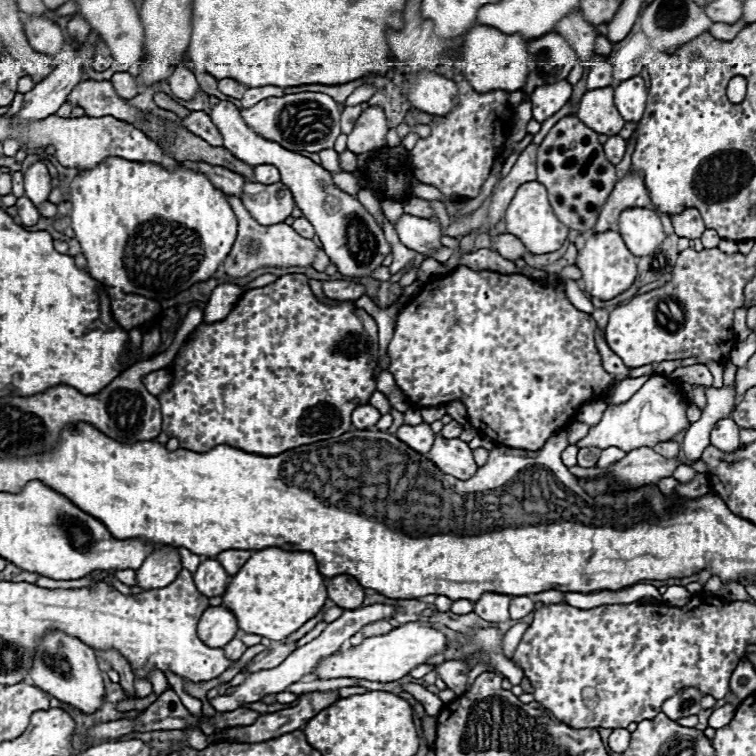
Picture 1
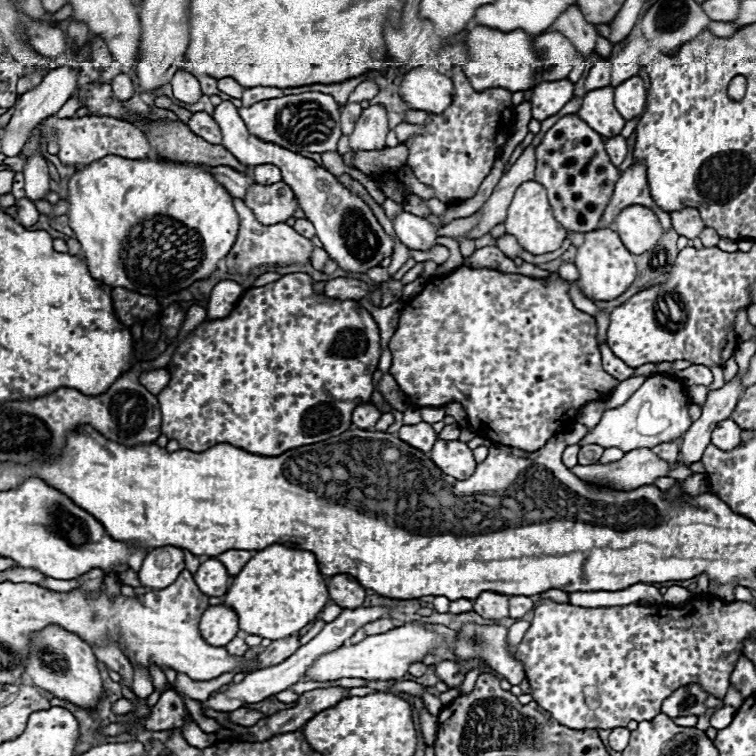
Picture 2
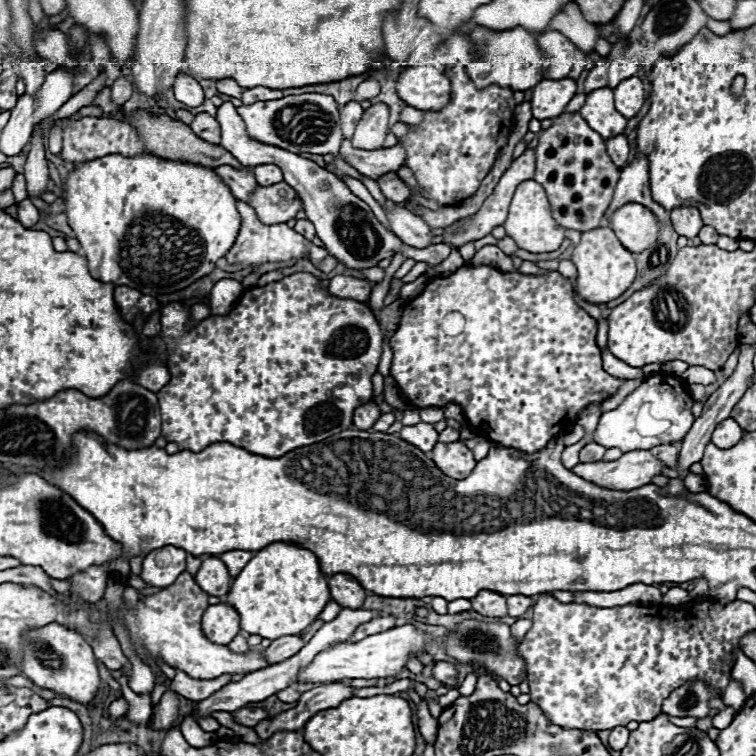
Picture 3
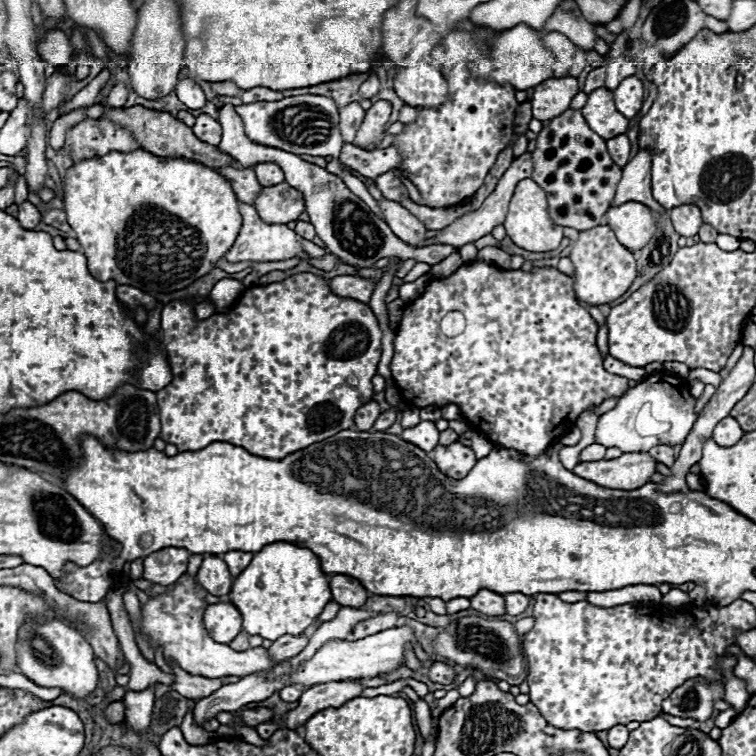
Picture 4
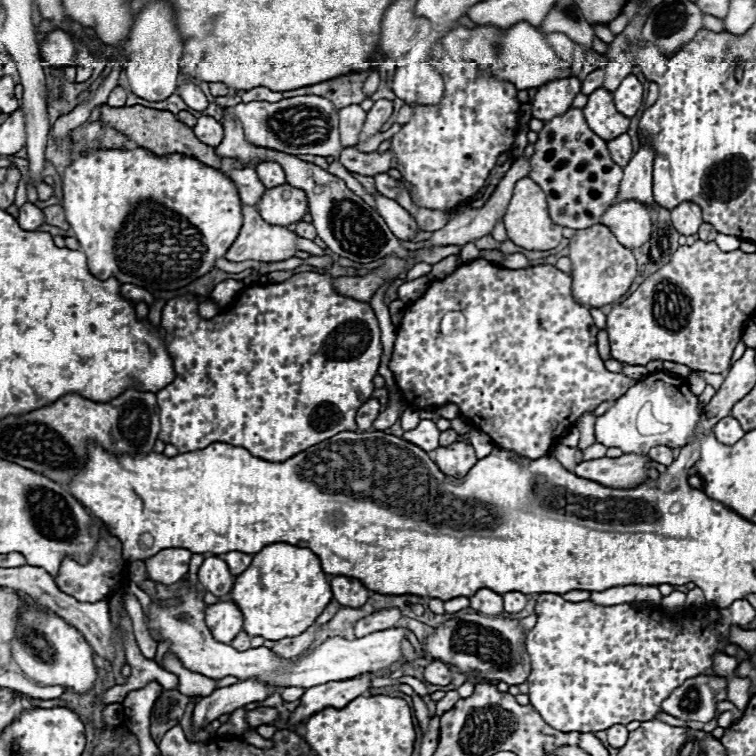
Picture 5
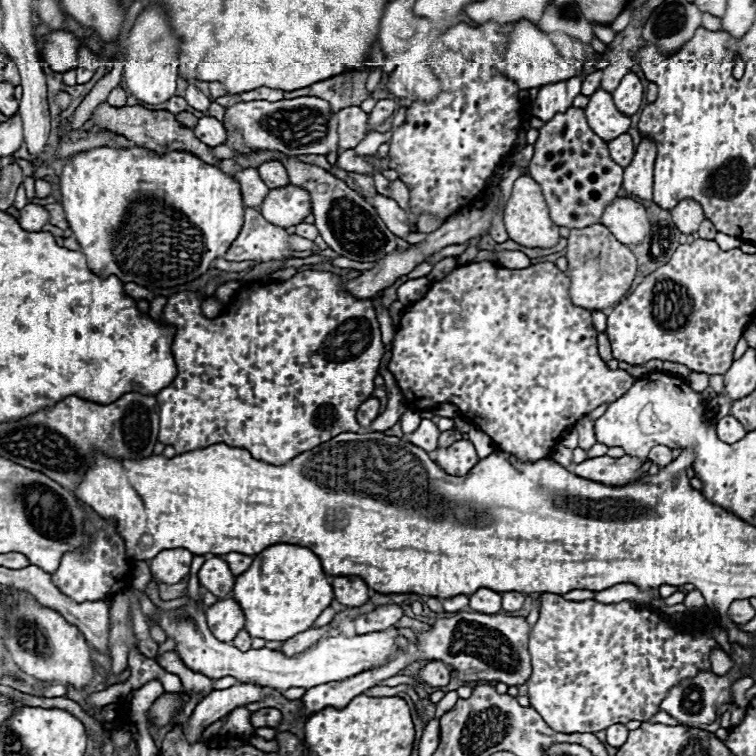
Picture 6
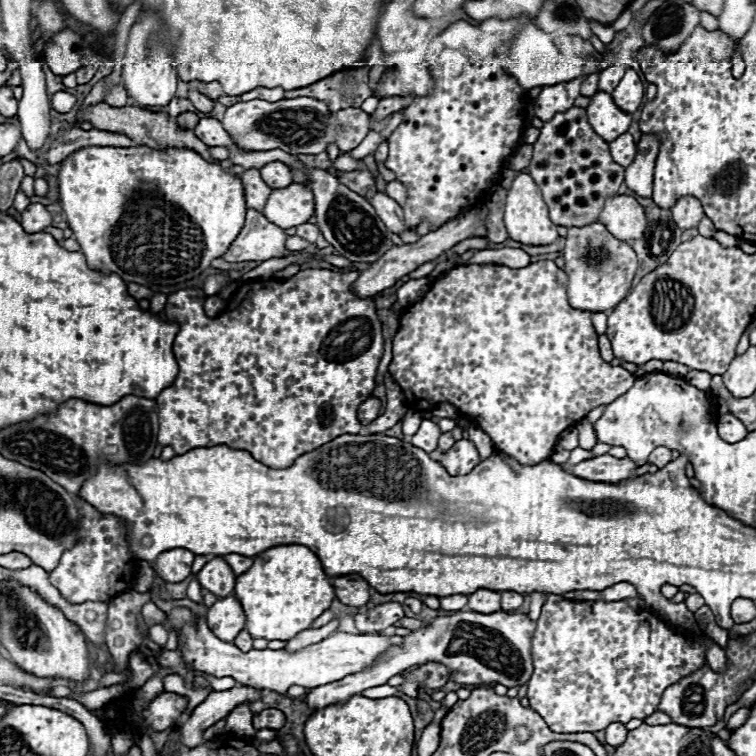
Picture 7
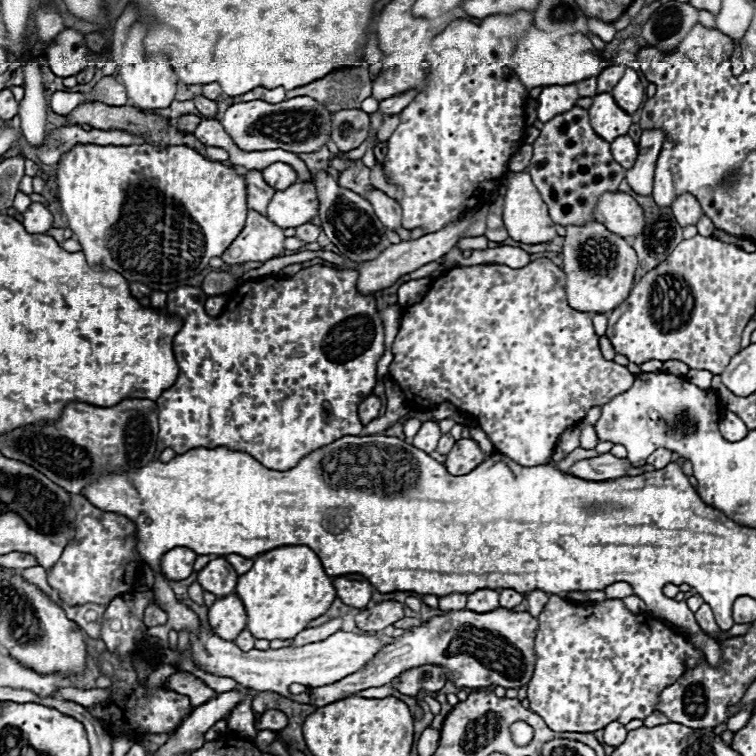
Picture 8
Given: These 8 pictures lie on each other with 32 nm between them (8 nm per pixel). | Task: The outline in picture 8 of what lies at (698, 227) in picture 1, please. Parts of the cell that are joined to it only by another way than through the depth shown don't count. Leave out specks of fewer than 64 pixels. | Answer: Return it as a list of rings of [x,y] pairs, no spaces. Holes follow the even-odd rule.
[[[680,194],[672,202],[672,212],[680,226],[690,226],[698,222],[698,216],[702,216],[702,208],[698,200],[692,194]]]

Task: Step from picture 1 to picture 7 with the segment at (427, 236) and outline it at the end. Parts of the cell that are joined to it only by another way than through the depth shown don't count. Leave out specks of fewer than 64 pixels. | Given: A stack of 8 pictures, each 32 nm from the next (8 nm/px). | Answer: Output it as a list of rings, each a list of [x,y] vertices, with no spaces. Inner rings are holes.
[[[376,192],[376,194],[370,198],[370,204],[376,208],[376,214],[380,216],[380,220],[386,224],[386,228],[388,228],[390,232],[400,234],[402,230],[406,230],[406,226],[404,226],[404,212],[402,212],[402,208],[396,204],[396,200],[388,198],[388,196],[382,194],[382,192]]]

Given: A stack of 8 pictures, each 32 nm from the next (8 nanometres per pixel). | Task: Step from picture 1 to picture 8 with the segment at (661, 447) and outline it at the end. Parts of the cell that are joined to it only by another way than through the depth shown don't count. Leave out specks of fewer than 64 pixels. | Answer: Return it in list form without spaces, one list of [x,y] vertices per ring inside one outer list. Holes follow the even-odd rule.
[[[658,448],[658,450],[646,460],[646,464],[654,466],[654,468],[664,468],[664,466],[670,464],[670,462],[672,462],[672,452],[666,450],[666,448]]]

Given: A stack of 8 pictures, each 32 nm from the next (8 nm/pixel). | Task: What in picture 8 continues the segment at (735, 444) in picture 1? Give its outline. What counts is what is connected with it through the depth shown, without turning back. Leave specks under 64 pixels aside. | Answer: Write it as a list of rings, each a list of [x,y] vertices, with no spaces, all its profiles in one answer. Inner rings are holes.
[[[726,412],[720,418],[720,432],[722,432],[722,436],[726,440],[734,440],[736,442],[736,440],[742,440],[748,434],[748,428],[734,412]]]

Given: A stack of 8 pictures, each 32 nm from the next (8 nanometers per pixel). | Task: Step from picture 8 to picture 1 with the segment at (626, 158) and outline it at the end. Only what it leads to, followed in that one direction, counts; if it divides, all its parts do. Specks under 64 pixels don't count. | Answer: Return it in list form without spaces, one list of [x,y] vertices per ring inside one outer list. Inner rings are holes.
[[[612,136],[604,144],[604,152],[612,164],[620,164],[626,152],[626,140],[622,136]]]

